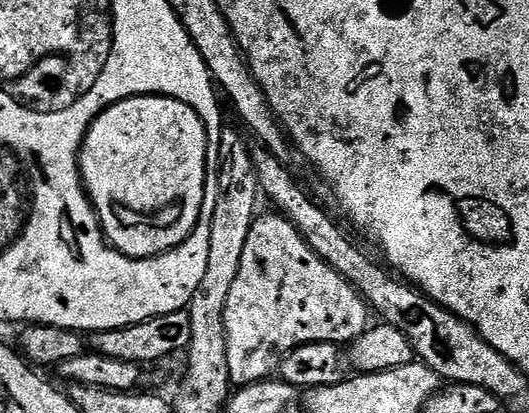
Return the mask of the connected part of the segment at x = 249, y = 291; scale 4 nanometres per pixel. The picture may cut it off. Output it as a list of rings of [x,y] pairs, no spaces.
[[[270,211],[264,215],[256,216],[253,227],[249,231],[249,239],[245,243],[245,251],[241,255],[241,271],[237,271],[237,280],[233,282],[233,288],[229,291],[229,303],[225,307],[225,323],[227,324],[227,358],[229,359],[229,375],[231,376],[231,384],[235,387],[244,385],[256,385],[258,381],[265,381],[274,378],[279,372],[279,366],[283,361],[296,349],[302,345],[312,345],[318,341],[325,343],[333,343],[334,345],[343,347],[348,343],[357,340],[361,334],[366,332],[373,321],[373,313],[366,301],[364,301],[356,289],[348,283],[343,276],[338,273],[329,263],[321,260],[317,254],[311,249],[309,243],[302,234],[299,233],[297,227],[293,225],[291,220],[280,215],[278,212]]]

